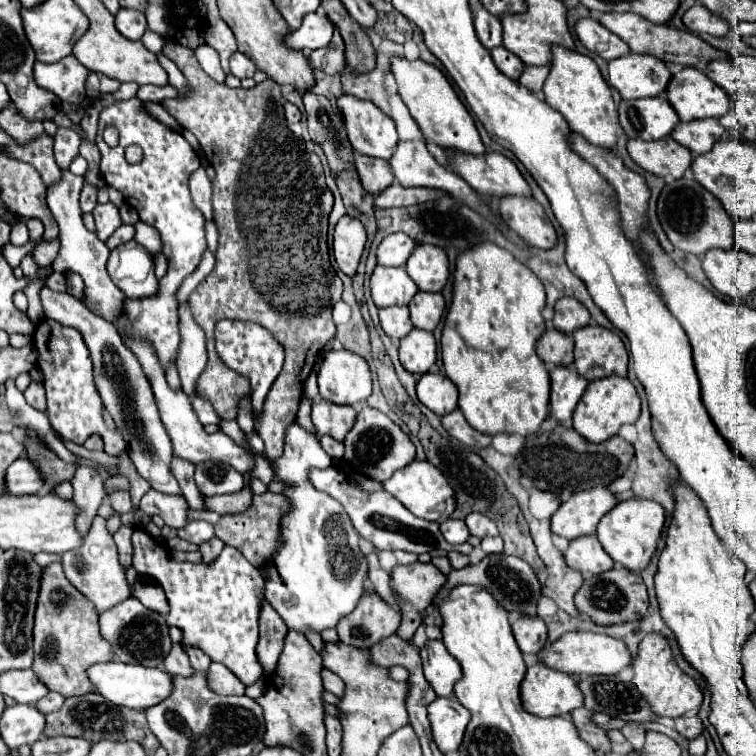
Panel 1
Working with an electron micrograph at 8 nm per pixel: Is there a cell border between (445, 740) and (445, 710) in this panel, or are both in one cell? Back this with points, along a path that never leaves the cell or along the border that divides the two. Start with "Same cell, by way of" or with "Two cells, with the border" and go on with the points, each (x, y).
Same cell, by way of (436, 722)

